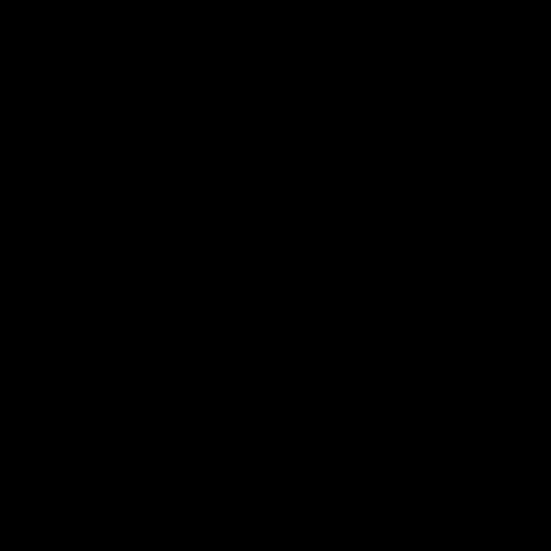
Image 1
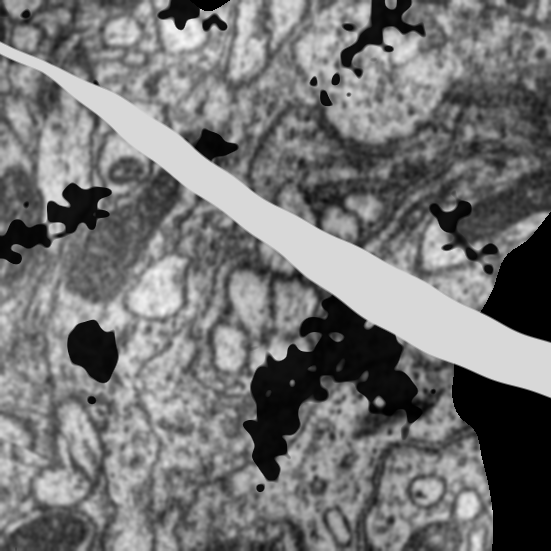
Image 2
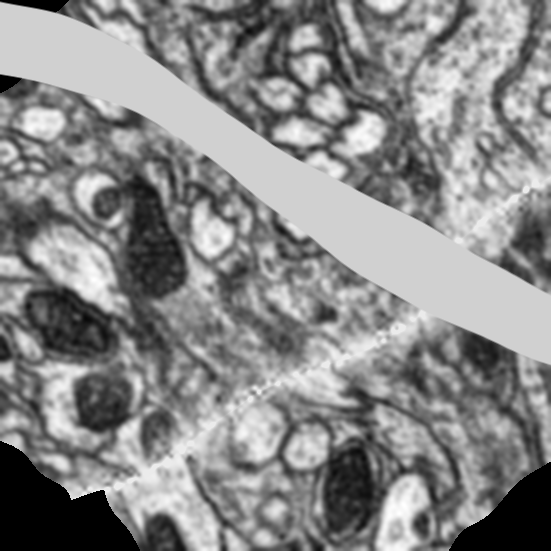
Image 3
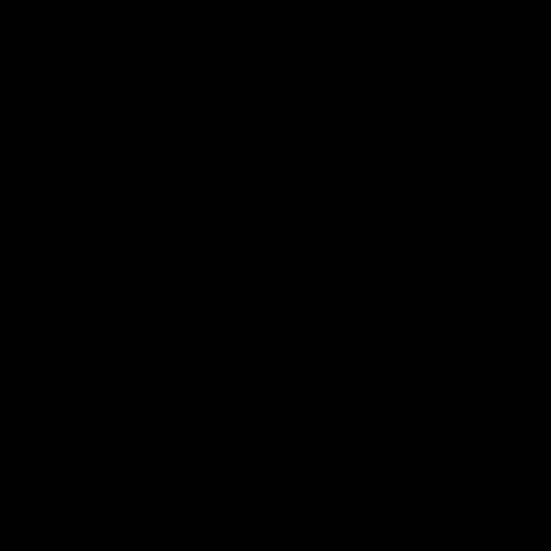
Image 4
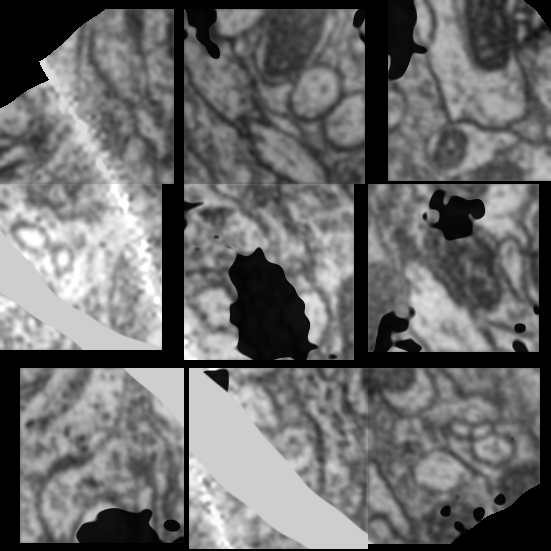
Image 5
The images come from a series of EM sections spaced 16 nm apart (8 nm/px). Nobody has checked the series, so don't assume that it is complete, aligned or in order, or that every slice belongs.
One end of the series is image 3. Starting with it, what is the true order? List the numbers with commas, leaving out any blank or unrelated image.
3, 5, 2

